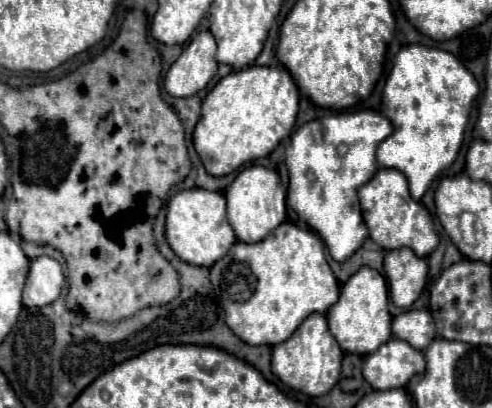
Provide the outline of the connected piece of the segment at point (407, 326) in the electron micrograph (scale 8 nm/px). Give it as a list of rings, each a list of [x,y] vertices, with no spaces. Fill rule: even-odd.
[[[412,309],[412,311],[400,313],[398,317],[394,317],[392,333],[398,339],[408,341],[414,349],[422,351],[424,347],[428,347],[430,339],[436,337],[436,327],[434,327],[434,319],[428,311]]]

